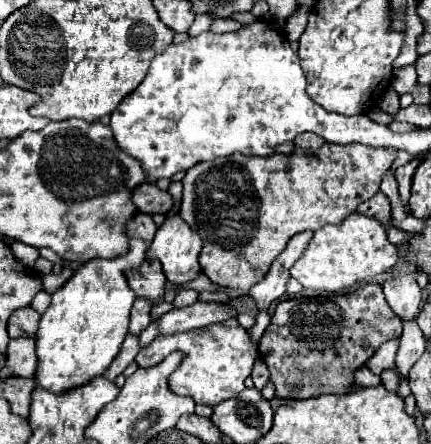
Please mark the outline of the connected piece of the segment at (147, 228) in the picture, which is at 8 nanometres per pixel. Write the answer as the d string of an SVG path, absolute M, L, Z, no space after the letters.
M143 212L133 214L133 216L129 218L129 222L127 222L127 236L129 236L129 238L135 238L135 236L141 238L141 236L143 236L147 242L151 242L153 236L155 236L155 230L157 230L155 222L151 220L151 216L147 216L147 214L143 214Z

